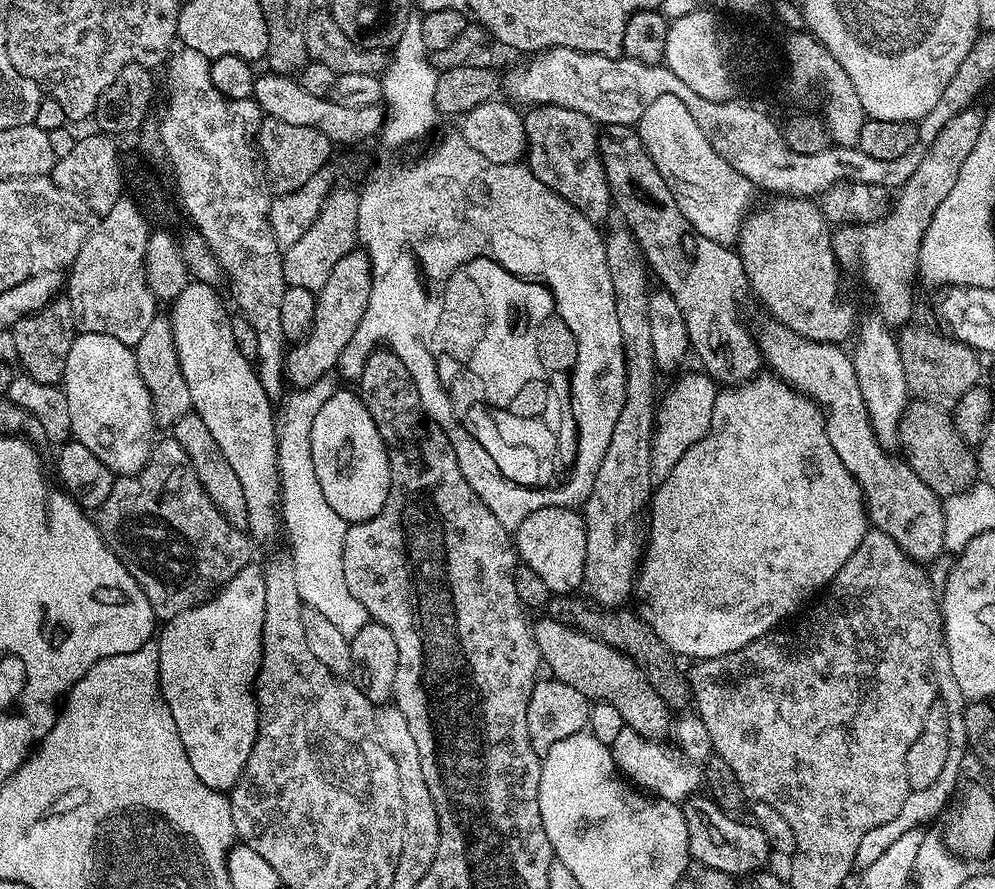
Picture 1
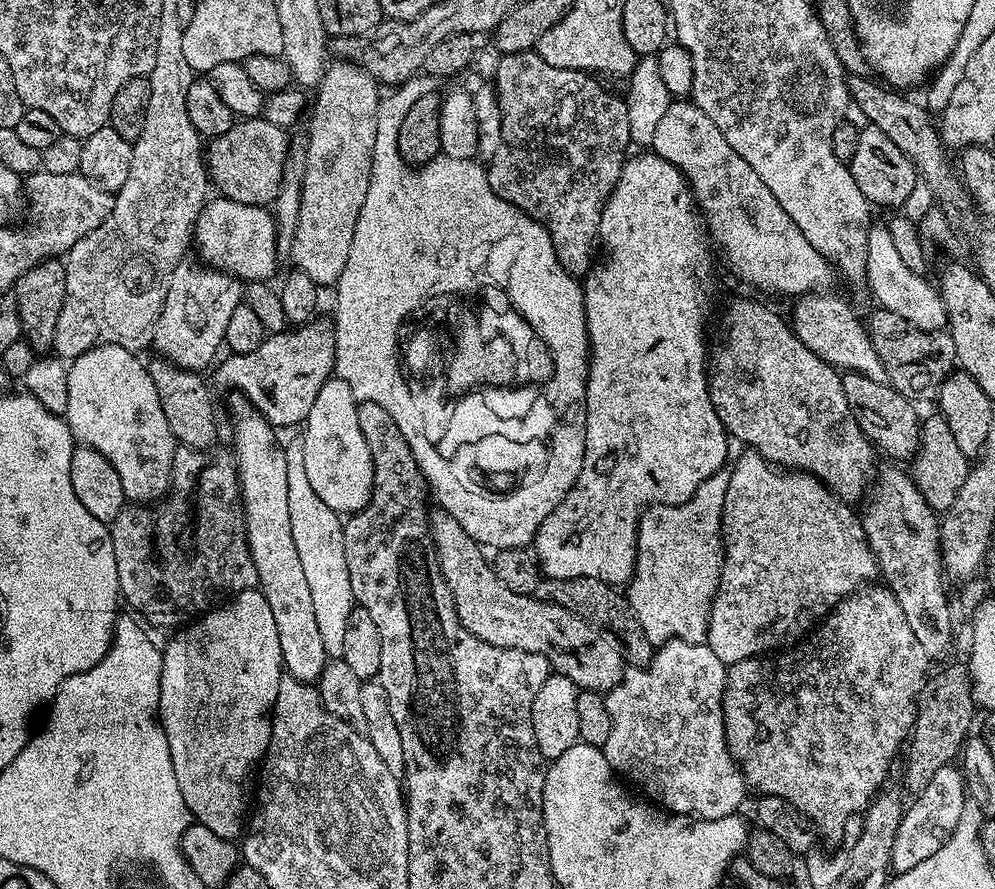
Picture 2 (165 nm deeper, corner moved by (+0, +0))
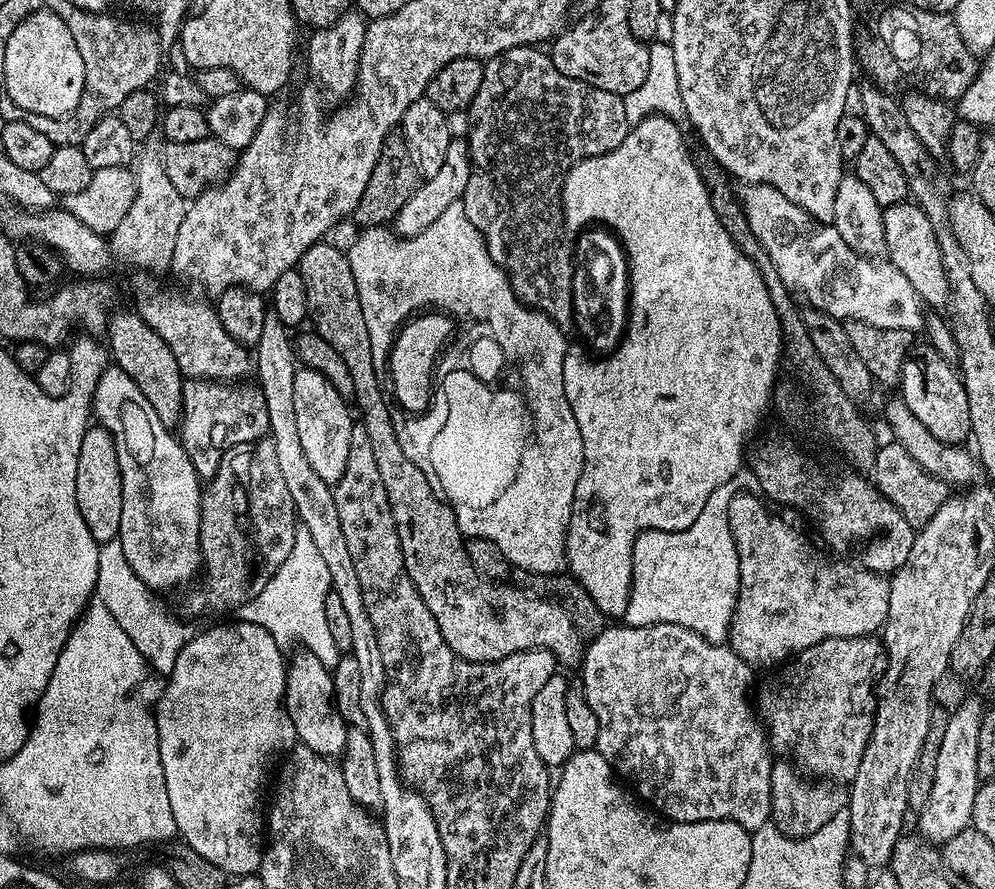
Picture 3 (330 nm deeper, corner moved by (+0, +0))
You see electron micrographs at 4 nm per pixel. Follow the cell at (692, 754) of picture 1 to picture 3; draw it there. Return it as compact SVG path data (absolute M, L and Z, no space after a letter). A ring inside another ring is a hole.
M647 624L645 628L619 627L603 628L596 636L591 637L590 643L583 651L582 683L586 702L590 702L590 710L594 710L594 718L598 718L598 742L595 751L606 757L617 777L625 781L633 780L636 783L635 795L645 805L651 806L659 815L667 819L677 820L683 824L707 820L733 820L749 830L758 829L769 823L771 817L770 774L774 756L770 751L764 726L760 723L754 711L753 701L750 699L750 689L753 687L752 675L754 675L752 665L738 658L738 654L734 654L731 647L706 642L698 633L686 630L677 624Z

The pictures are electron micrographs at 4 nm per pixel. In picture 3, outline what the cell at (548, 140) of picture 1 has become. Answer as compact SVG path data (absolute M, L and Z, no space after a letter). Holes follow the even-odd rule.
M533 45L511 47L510 50L506 50L500 55L489 57L484 64L482 83L478 88L478 93L474 96L474 102L471 103L467 111L469 116L469 132L466 137L466 143L469 159L472 162L472 173L470 174L470 182L466 182L462 203L466 210L466 218L470 218L470 222L474 222L476 229L484 236L488 253L494 258L496 265L499 268L503 268L504 273L508 275L509 284L518 290L519 295L529 305L535 306L541 312L548 313L557 326L567 329L569 327L568 323L574 320L574 311L570 303L572 295L573 249L570 247L569 241L564 241L566 221L561 202L564 176L578 162L589 160L595 156L601 156L618 146L622 146L626 134L630 131L630 113L625 97L615 96L606 90L598 90L598 86L590 86L586 82L578 82L577 79L562 74L551 55L542 51L544 50Z

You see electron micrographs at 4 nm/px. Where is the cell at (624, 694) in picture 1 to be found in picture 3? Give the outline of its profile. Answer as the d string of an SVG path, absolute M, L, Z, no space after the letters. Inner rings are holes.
M328 243L311 244L300 256L298 271L306 286L308 320L316 323L314 332L334 346L346 362L354 382L354 404L360 407L359 419L370 437L382 486L386 486L404 565L422 602L426 602L430 614L434 614L434 622L438 622L446 646L463 660L473 660L475 664L491 664L515 652L545 648L561 665L579 665L586 646L566 610L547 598L529 596L515 586L478 575L464 549L466 540L452 508L436 497L430 482L426 482L426 474L422 474L422 470L406 458L402 446L398 446L394 422L374 370L370 330L366 330L366 314L362 314L354 270L350 270L347 255Z

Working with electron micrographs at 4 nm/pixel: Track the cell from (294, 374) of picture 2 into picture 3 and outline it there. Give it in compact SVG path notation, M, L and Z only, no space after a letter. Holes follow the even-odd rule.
M194 379L185 383L178 439L201 481L211 480L218 470L221 450L238 446L239 443L253 443L260 440L259 436L269 435L264 395L259 387L249 384Z

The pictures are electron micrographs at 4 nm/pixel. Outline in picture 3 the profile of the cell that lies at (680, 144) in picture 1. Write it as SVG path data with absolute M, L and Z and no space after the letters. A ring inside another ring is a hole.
M744 184L738 195L740 203L744 206L746 222L750 222L750 230L754 230L758 242L766 246L766 254L770 254L774 270L778 270L784 285L797 297L805 296L808 299L807 307L817 308L845 322L857 320L882 330L906 330L916 334L925 327L926 305L914 290L914 286L910 286L902 270L846 246L842 234L838 234L838 230L832 227L831 223L815 220L806 210L802 210L802 206L790 202L786 194L774 190L774 186Z

